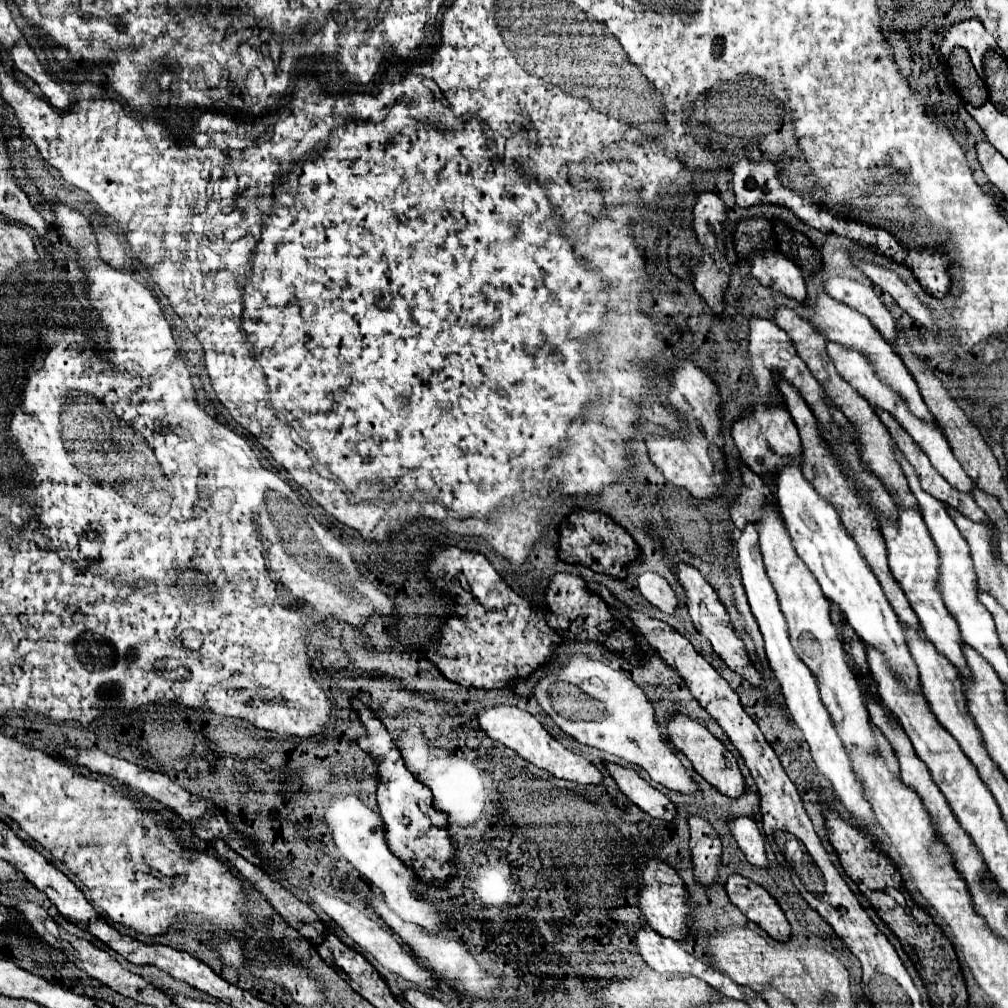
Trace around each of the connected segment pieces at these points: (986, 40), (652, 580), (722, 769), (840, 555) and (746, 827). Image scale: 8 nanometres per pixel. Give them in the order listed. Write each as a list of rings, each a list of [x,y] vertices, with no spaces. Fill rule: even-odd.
[[[979,19],[959,21],[959,23],[951,25],[949,29],[945,29],[941,45],[939,45],[939,55],[947,57],[955,45],[961,45],[967,49],[977,73],[983,73],[983,55],[987,51],[997,51],[1001,55],[995,39],[985,31],[985,27]]]
[[[643,571],[637,575],[637,587],[641,595],[655,607],[659,607],[665,613],[673,613],[677,607],[677,595],[669,587],[669,583],[653,573],[653,571]]]
[[[675,713],[675,715],[669,715],[667,717],[667,737],[669,737],[669,743],[687,755],[687,759],[691,761],[693,769],[705,779],[709,781],[717,791],[721,791],[723,795],[727,797],[739,797],[743,791],[745,791],[745,781],[743,781],[743,775],[737,767],[737,761],[735,757],[731,755],[731,751],[727,751],[727,747],[701,723],[697,723],[695,719],[691,719],[689,715],[685,713]]]
[[[785,457],[777,471],[777,505],[797,549],[797,555],[817,577],[823,595],[841,607],[847,623],[855,629],[859,639],[875,645],[887,657],[889,665],[893,667],[893,671],[897,671],[899,679],[907,687],[919,687],[917,667],[905,645],[899,619],[893,607],[889,605],[887,597],[883,595],[877,577],[861,557],[853,537],[845,531],[835,507],[829,505],[813,489],[809,479],[801,475],[801,469],[795,465],[791,457]]]
[[[739,817],[731,823],[731,831],[741,847],[741,851],[747,855],[749,863],[765,867],[767,857],[765,857],[765,847],[763,847],[763,837],[757,829],[757,823],[749,817]]]

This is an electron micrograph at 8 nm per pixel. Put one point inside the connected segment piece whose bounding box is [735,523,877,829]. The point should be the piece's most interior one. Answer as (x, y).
(803, 700)

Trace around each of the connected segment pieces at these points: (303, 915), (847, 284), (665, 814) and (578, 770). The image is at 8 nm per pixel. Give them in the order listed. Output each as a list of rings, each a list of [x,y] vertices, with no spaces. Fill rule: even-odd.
[[[211,839],[209,841],[209,845],[225,859],[225,861],[229,861],[269,903],[271,903],[271,907],[285,919],[285,923],[287,925],[291,925],[293,929],[297,929],[303,937],[307,937],[307,939],[311,939],[313,943],[321,943],[323,941],[323,937],[325,937],[325,933],[327,933],[327,927],[319,921],[319,917],[313,913],[313,909],[307,905],[307,903],[303,903],[303,901],[299,901],[291,891],[287,891],[281,883],[277,883],[277,881],[273,881],[263,869],[259,869],[257,865],[253,865],[253,863],[249,863],[245,857],[241,857],[239,853],[235,853],[225,841],[221,841],[221,839]]]
[[[841,275],[827,279],[823,283],[823,287],[829,295],[833,295],[833,299],[861,311],[863,315],[867,315],[871,319],[873,327],[877,331],[881,331],[885,335],[885,339],[889,339],[889,343],[893,341],[893,335],[895,335],[893,317],[871,287],[867,287],[861,281],[849,279],[849,277],[841,277]]]
[[[605,763],[605,769],[615,779],[615,783],[621,789],[621,793],[627,795],[645,813],[649,813],[655,819],[673,821],[673,817],[675,817],[675,805],[659,789],[651,787],[645,779],[641,779],[635,769],[621,767],[617,763]]]
[[[493,705],[493,707],[485,707],[483,711],[479,711],[477,715],[479,719],[479,727],[493,739],[503,743],[505,747],[513,749],[515,753],[519,753],[525,761],[549,771],[551,775],[559,777],[559,779],[569,779],[575,783],[583,783],[583,785],[597,785],[603,781],[603,775],[599,773],[599,769],[595,769],[587,759],[571,753],[569,749],[565,749],[557,739],[553,739],[545,727],[527,711],[517,709],[513,705]]]

